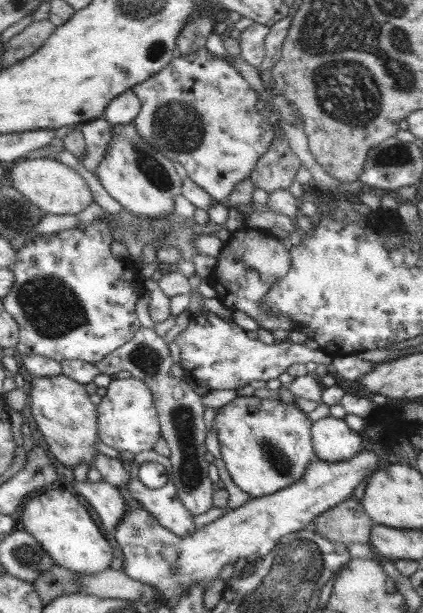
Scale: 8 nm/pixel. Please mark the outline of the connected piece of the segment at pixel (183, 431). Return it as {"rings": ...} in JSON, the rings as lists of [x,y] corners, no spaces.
{"rings":[[[139,327],[133,338],[119,348],[110,352],[104,359],[96,362],[95,368],[101,374],[115,376],[120,370],[131,372],[131,377],[142,380],[149,386],[153,393],[155,410],[158,412],[160,434],[166,440],[171,455],[171,476],[176,488],[179,500],[183,506],[193,514],[205,514],[212,507],[213,481],[209,479],[207,468],[209,462],[205,460],[207,446],[205,437],[208,430],[205,427],[203,416],[202,396],[194,390],[187,382],[170,375],[173,360],[171,352],[165,344],[163,337],[159,336],[154,329]]]}

